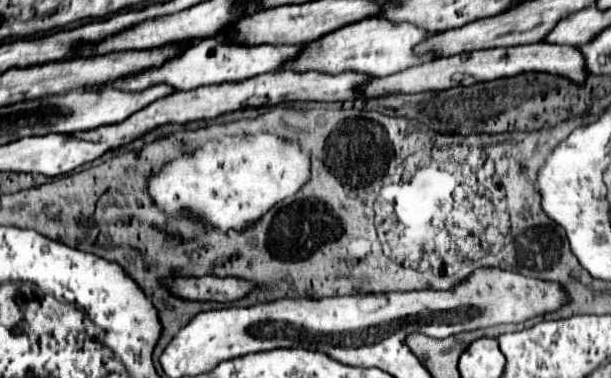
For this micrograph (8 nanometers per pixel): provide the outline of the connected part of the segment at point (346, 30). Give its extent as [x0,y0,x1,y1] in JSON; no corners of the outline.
[290,16,436,76]

